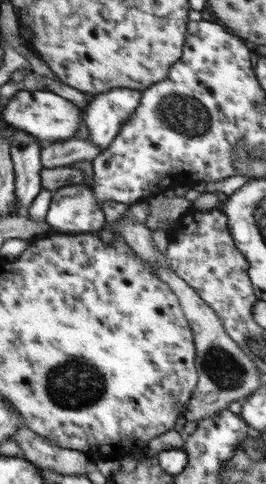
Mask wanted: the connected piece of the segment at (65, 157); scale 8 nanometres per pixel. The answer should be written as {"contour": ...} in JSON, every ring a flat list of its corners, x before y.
{"contour":[[76,136,74,139,49,143,41,149,41,165,52,169,84,160,92,161,101,153,101,149,90,140]]}

